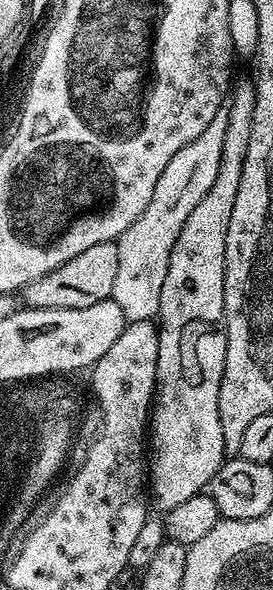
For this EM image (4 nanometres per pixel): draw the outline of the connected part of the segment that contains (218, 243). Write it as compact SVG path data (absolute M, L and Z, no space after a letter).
M252 84L232 86L231 92L227 97L227 113L229 118L223 121L221 130L221 158L219 159L219 175L215 175L215 183L211 184L211 189L207 195L195 206L195 211L187 215L183 223L182 231L175 240L175 247L171 247L169 252L169 262L167 263L167 275L163 279L163 291L159 291L159 359L157 360L157 391L155 394L155 404L151 410L151 460L147 465L147 473L151 478L151 505L154 510L162 509L162 514L169 514L179 503L187 503L196 493L202 492L208 486L209 480L221 470L221 466L227 460L225 444L223 443L223 423L219 415L219 383L223 379L223 367L225 366L225 356L227 355L227 339L225 338L225 312L223 311L223 279L225 278L225 248L227 247L227 227L231 223L231 211L235 208L235 195L239 195L239 179L243 179L243 159L247 159L247 143L251 143L251 119L255 115L255 95L256 88Z

